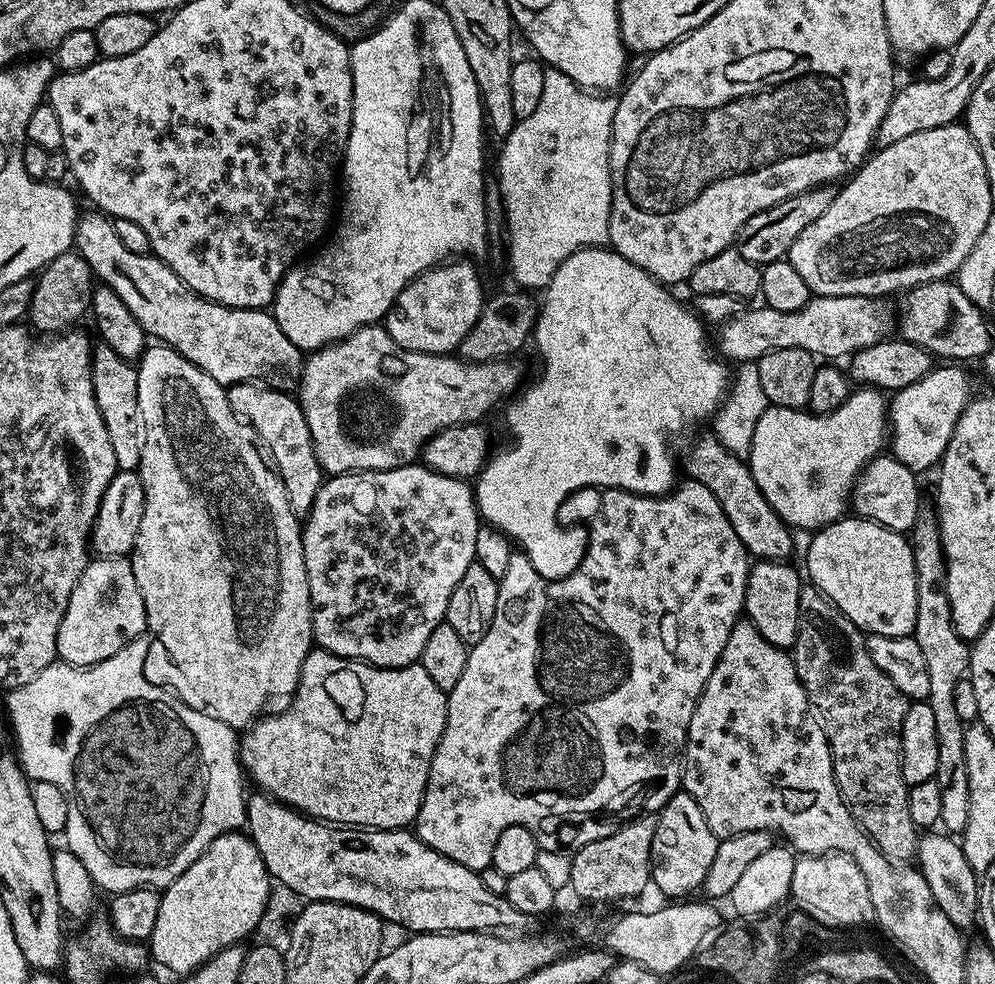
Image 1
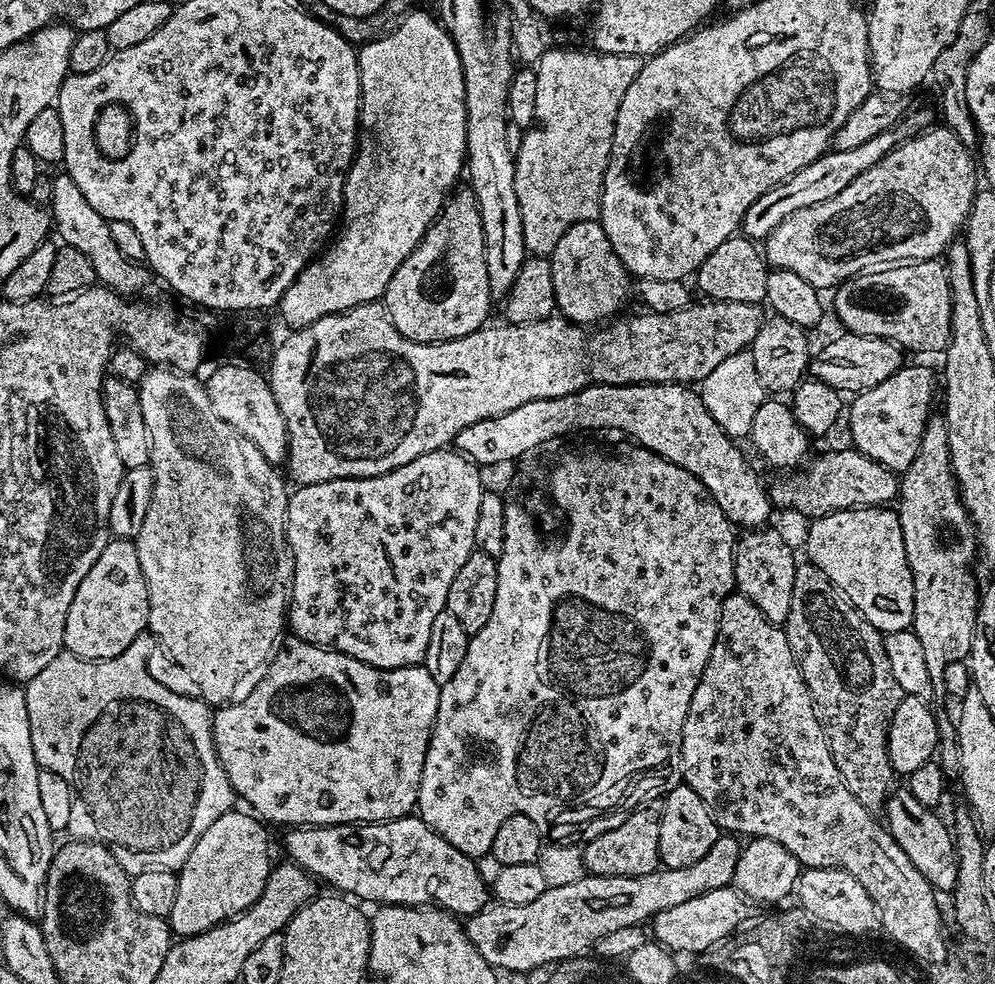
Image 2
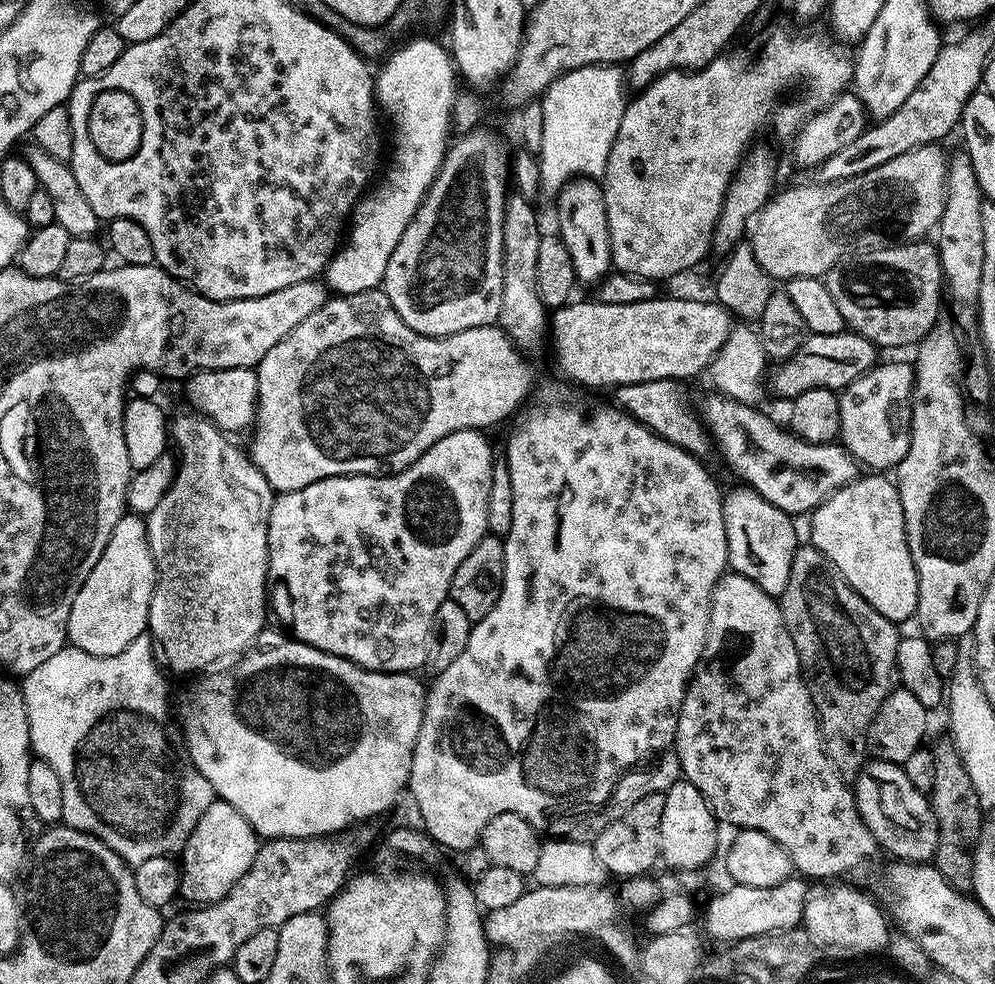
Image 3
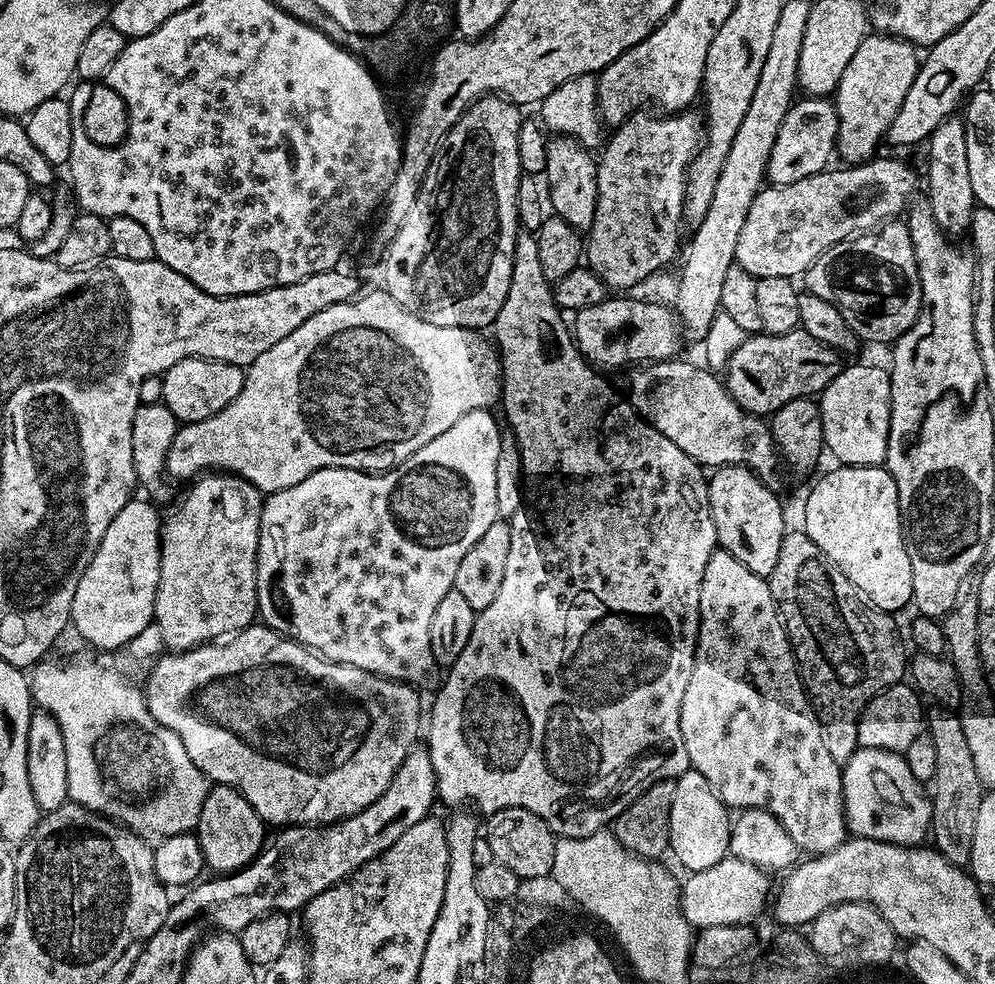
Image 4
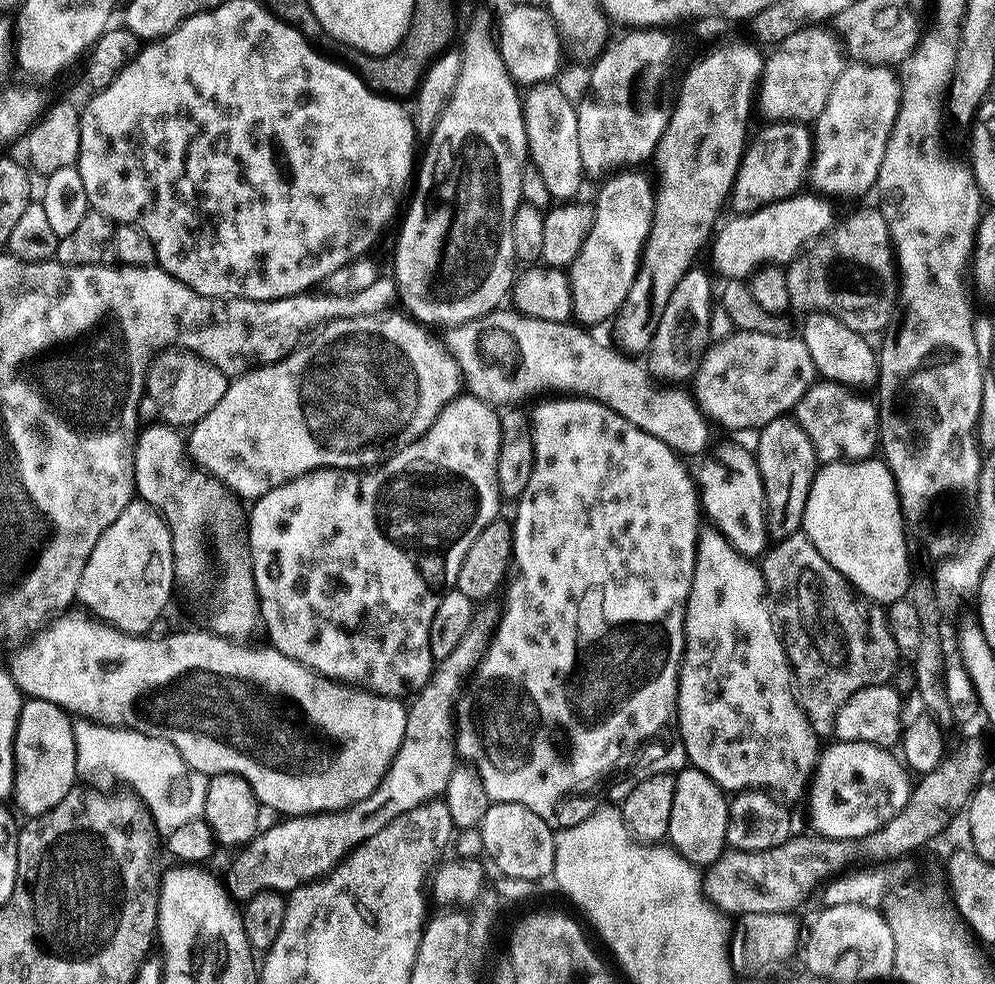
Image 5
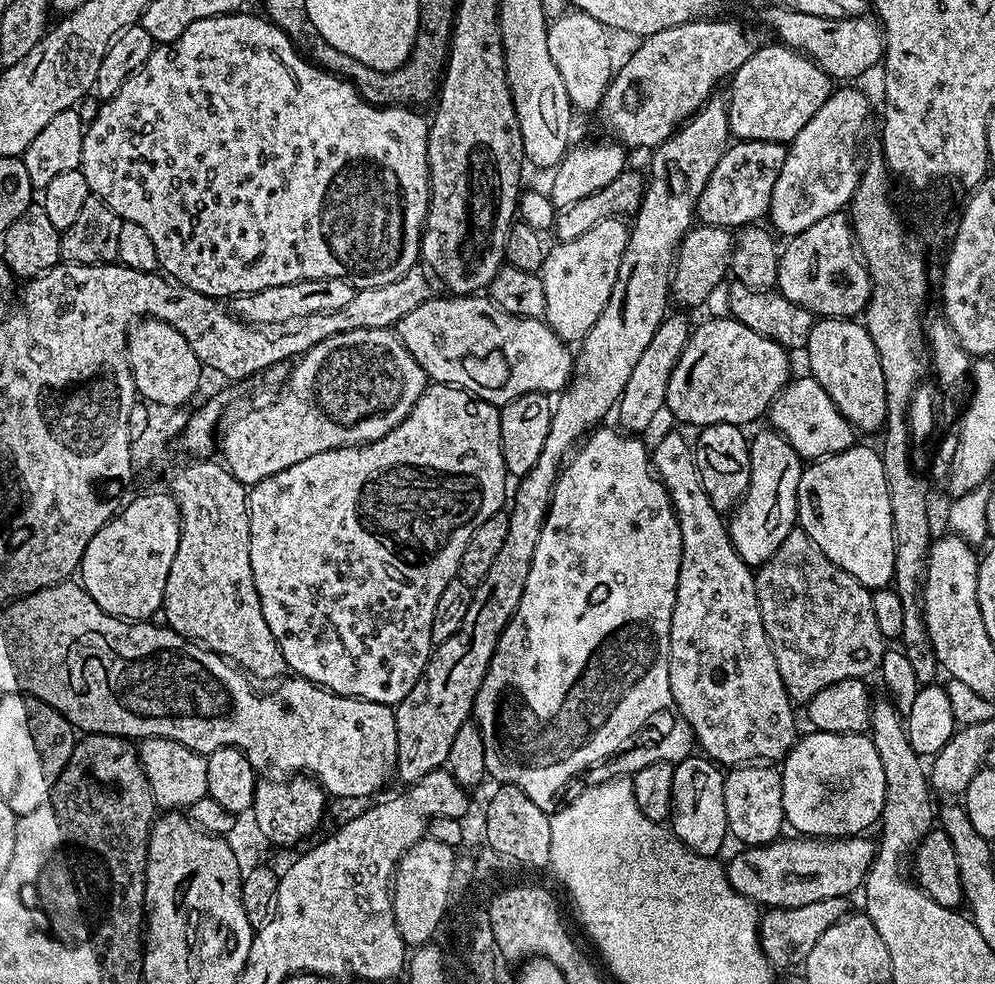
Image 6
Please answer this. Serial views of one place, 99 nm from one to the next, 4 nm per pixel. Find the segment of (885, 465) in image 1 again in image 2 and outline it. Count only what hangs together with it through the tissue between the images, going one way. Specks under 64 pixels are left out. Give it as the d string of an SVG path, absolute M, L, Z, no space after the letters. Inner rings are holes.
M847 447L837 452L824 452L821 456L813 455L803 466L787 474L777 475L780 477L770 484L773 505L777 509L793 508L807 518L819 518L847 508L891 505L900 491L897 473L856 451L855 447Z

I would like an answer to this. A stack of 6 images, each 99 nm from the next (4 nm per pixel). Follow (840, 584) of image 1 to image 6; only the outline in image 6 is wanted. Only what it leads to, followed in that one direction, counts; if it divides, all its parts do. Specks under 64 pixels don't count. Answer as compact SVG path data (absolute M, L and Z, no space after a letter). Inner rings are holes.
M853 446L811 461L801 471L796 499L799 527L863 588L887 589L894 580L894 526L879 451Z

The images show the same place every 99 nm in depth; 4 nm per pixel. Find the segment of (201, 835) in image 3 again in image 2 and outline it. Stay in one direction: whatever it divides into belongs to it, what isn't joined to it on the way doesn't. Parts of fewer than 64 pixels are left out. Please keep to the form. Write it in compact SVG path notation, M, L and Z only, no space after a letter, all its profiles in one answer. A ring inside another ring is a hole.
M233 810L222 814L222 818L217 818L202 834L202 838L194 842L194 850L190 850L186 862L179 868L176 877L178 898L174 898L172 912L166 918L177 937L209 932L216 924L222 924L235 918L238 913L245 912L262 894L268 874L274 867L274 860L268 857L269 829L255 815L244 812Z

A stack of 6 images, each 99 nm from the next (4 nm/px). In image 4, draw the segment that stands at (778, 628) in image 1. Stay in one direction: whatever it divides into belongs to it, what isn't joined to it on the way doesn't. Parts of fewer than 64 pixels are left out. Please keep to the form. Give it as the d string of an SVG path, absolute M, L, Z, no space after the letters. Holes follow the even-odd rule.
M738 464L715 469L707 477L707 482L717 545L734 554L746 570L754 570L754 574L765 578L771 576L774 566L778 566L778 550L782 550L786 531L784 508L776 497L777 493L767 488L755 472Z

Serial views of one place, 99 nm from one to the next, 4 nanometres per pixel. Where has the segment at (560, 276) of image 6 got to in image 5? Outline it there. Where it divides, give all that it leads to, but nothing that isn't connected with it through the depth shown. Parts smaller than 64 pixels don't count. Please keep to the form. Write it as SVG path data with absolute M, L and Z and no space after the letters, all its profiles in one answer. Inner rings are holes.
M620 170L609 175L603 181L600 188L600 197L594 200L592 225L586 234L586 242L582 242L582 250L574 258L574 262L568 265L568 285L572 291L572 311L575 319L581 325L600 324L603 320L611 321L624 304L626 294L630 292L630 286L634 282L636 272L640 269L641 253L644 244L649 240L653 223L653 204L656 201L654 184L648 180L640 170Z

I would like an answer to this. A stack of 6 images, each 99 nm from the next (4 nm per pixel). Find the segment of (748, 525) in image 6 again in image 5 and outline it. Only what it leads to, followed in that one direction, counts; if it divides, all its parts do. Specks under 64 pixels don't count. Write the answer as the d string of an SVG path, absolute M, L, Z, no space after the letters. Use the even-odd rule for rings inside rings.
M791 415L774 418L765 428L759 429L760 441L754 447L756 465L762 474L764 510L768 515L768 535L773 541L801 531L806 510L806 498L810 494L812 479L816 476L818 461L816 451L808 435L801 430Z

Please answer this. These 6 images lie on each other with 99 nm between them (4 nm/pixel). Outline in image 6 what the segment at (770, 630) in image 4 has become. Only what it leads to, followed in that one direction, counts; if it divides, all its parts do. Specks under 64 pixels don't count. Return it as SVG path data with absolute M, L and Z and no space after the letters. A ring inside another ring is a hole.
M668 432L651 449L650 463L672 500L682 530L682 566L674 614L670 618L670 690L682 717L690 724L699 751L717 765L780 762L796 745L794 701L778 674L778 662L762 626L756 572L734 550L725 517L702 490L693 445L680 432Z

